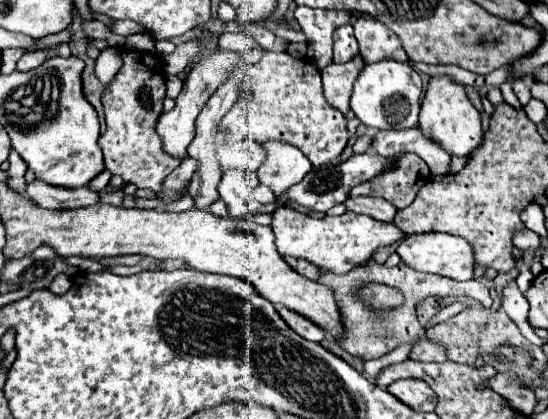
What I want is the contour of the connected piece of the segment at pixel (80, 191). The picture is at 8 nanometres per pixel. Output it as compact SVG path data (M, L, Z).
M33 180L31 184L27 184L25 194L35 204L39 204L43 208L51 208L51 210L85 208L85 206L95 206L101 202L99 194L93 192L89 186L85 186L85 188L53 188L51 184L45 184L43 180Z

